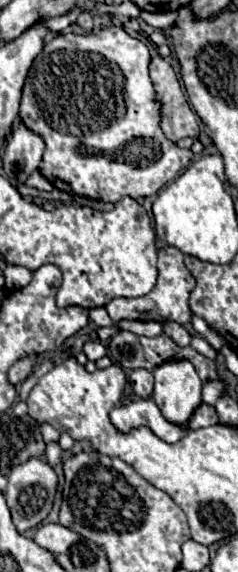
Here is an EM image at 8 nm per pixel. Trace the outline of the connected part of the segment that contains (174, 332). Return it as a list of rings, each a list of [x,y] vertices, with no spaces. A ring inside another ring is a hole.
[[[166,323],[164,325],[164,333],[178,345],[178,347],[188,347],[192,335],[178,323]]]

